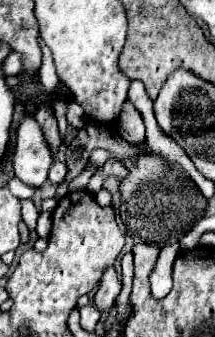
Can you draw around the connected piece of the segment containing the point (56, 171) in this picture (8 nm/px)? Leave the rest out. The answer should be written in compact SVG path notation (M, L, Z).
M54 162L52 168L50 168L50 174L48 174L48 180L54 182L54 184L60 184L60 182L64 182L66 172L68 172L68 168L66 168L64 162Z

